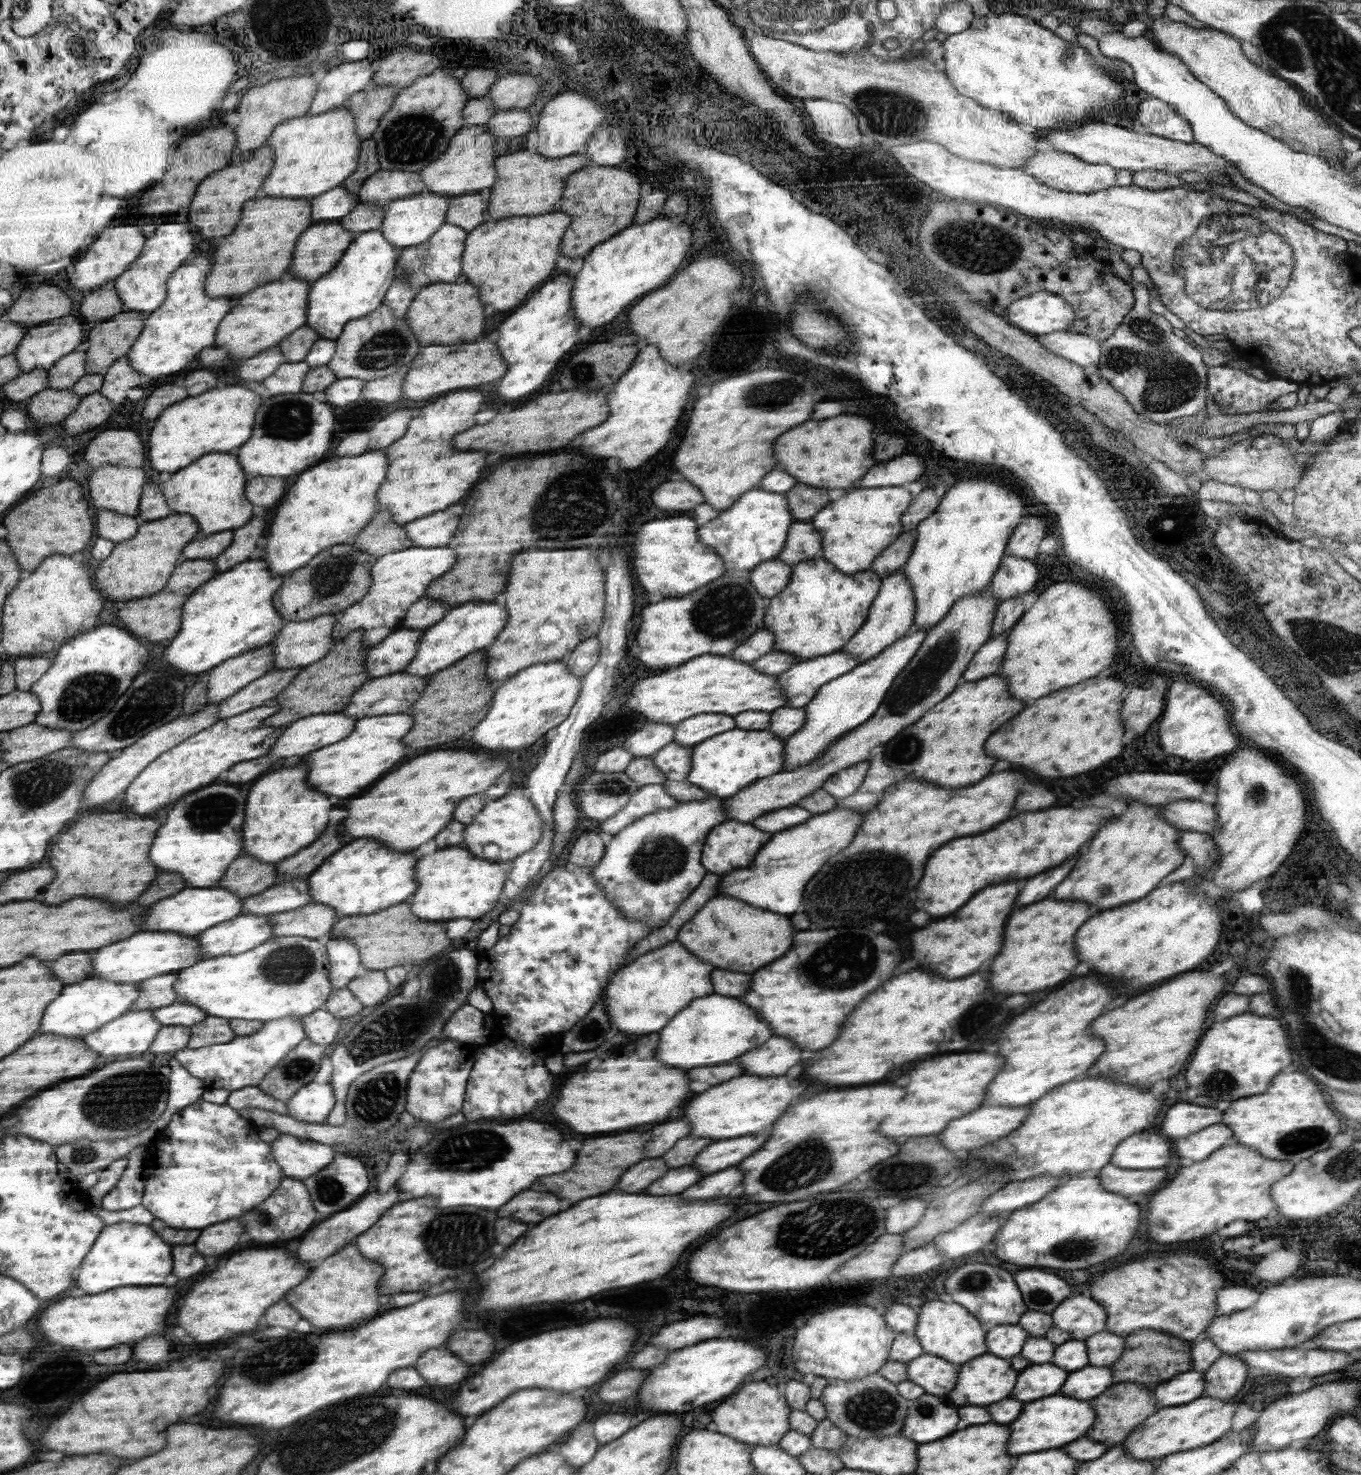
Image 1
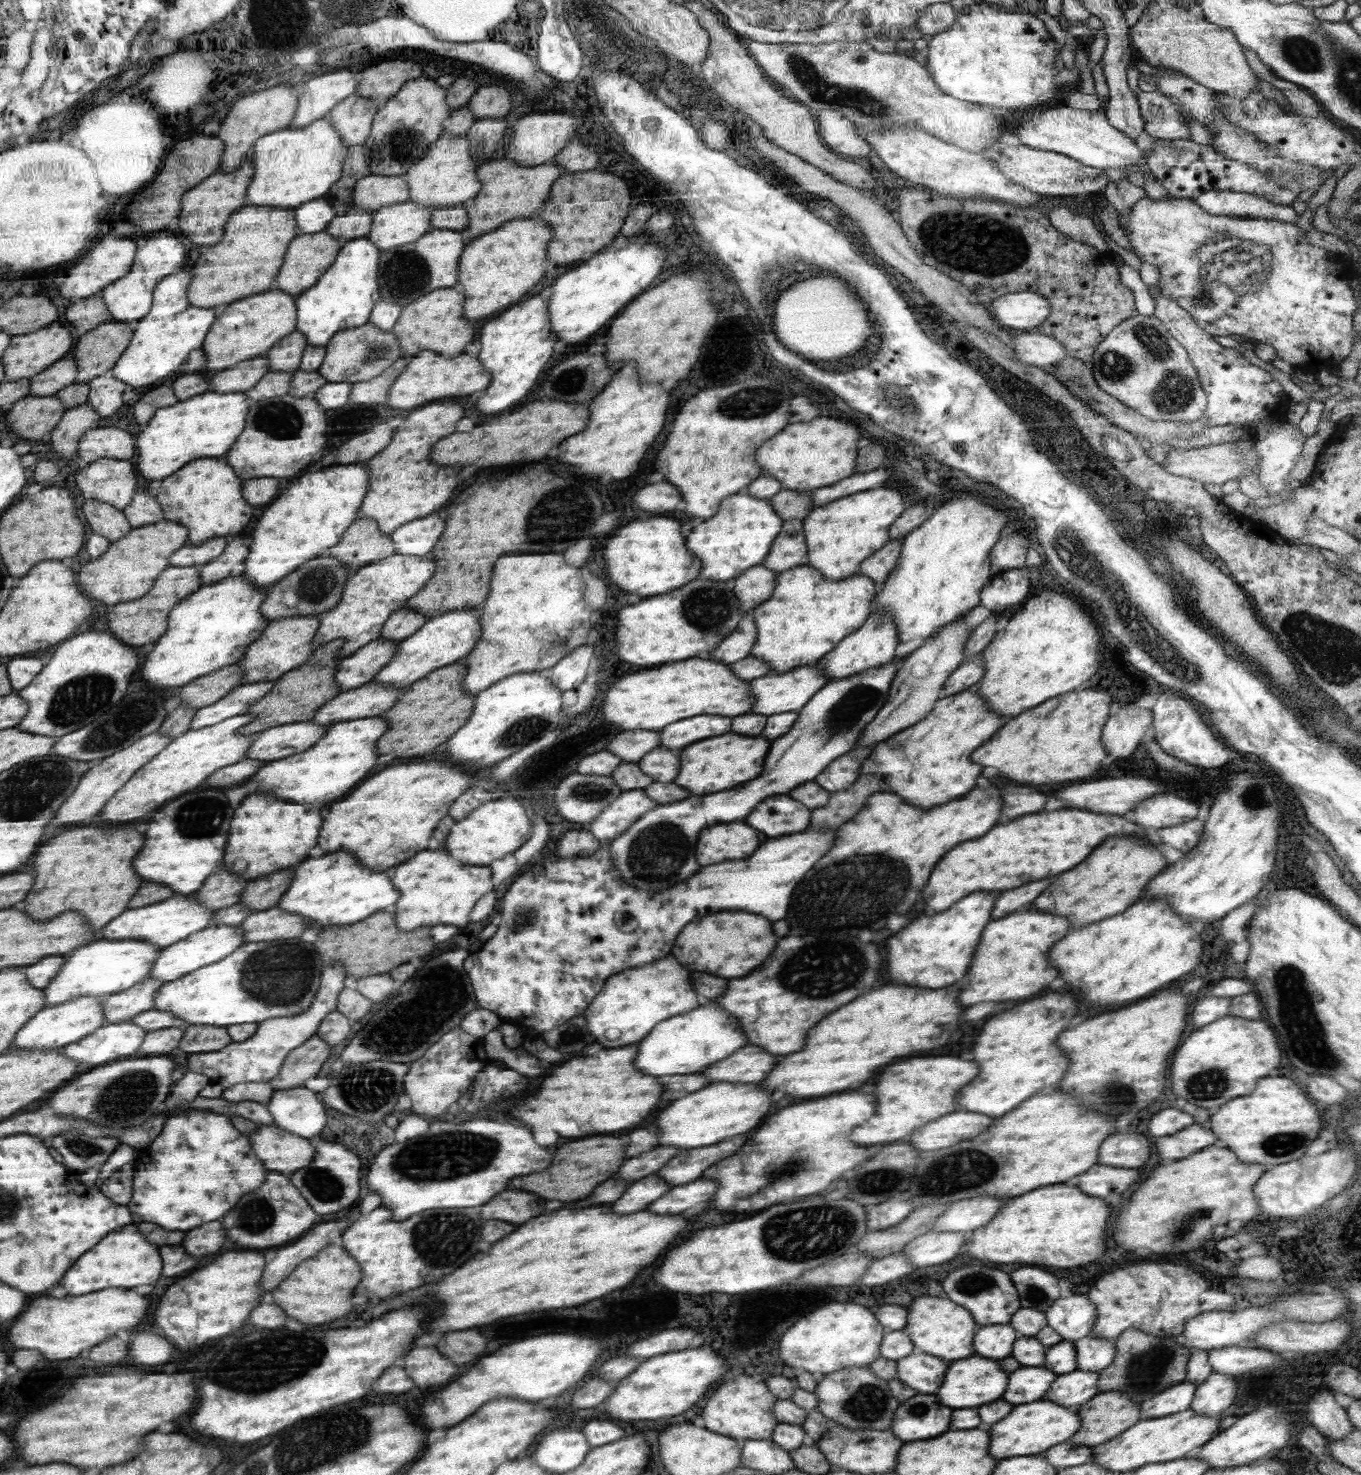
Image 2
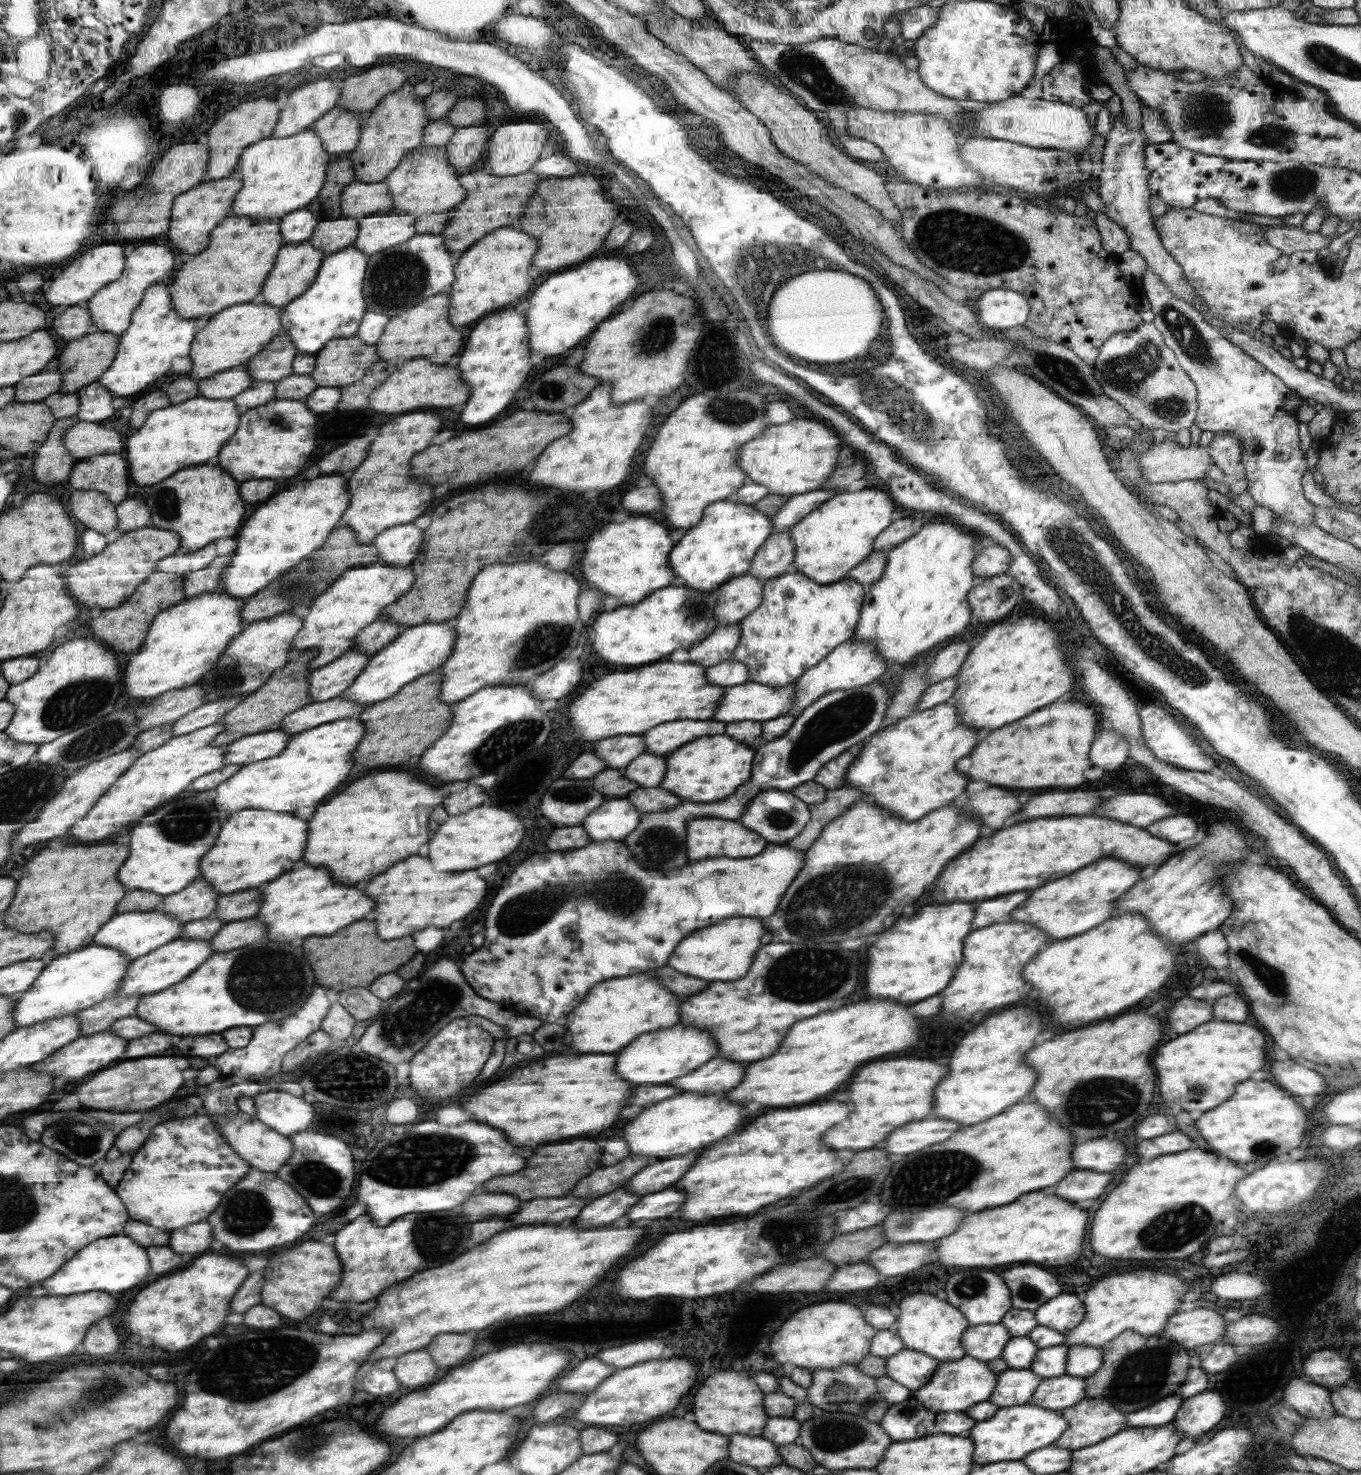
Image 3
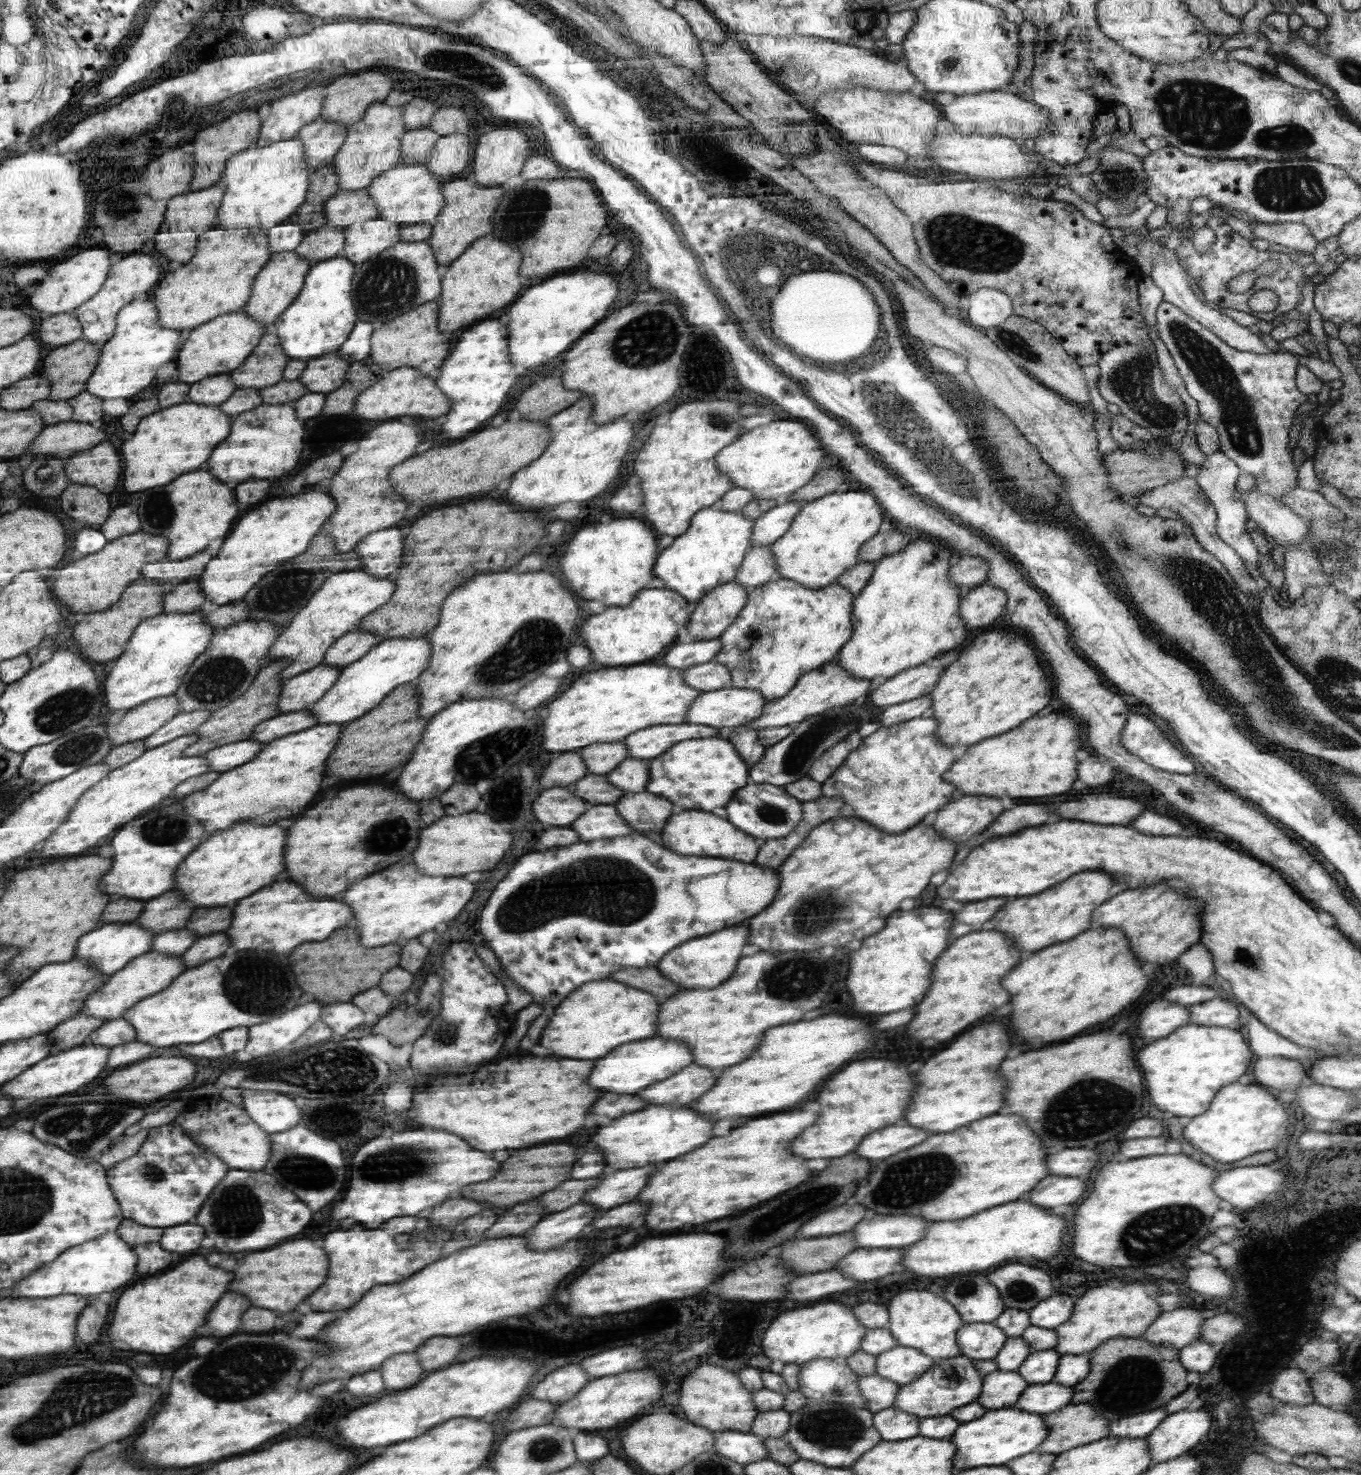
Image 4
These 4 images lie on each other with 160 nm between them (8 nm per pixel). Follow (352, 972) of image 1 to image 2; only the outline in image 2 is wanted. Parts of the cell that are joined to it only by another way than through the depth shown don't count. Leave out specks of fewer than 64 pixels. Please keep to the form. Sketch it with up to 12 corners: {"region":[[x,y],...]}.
{"region":[[345,964],[324,965],[303,1013],[258,1024],[254,1038],[192,1054],[209,1084],[268,1082],[337,1007]]}

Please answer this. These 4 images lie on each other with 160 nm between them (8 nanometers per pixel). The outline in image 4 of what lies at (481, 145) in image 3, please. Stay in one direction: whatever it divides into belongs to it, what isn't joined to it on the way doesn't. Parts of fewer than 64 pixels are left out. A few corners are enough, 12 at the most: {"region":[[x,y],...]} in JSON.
{"region":[[467,134],[441,136],[424,163],[438,176],[470,166]]}

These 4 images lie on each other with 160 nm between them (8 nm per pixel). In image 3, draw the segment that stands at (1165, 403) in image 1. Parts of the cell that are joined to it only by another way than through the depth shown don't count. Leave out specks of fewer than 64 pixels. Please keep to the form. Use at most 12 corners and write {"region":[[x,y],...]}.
{"region":[[1153,322],[1113,334],[1092,367],[1143,427],[1195,423],[1196,385]]}

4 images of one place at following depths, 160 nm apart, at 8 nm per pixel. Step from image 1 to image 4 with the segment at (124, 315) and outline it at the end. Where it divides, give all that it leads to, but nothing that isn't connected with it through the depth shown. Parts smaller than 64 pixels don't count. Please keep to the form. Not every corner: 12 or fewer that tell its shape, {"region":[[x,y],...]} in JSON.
{"region":[[82,337],[42,363],[50,400],[87,390],[103,350]]}

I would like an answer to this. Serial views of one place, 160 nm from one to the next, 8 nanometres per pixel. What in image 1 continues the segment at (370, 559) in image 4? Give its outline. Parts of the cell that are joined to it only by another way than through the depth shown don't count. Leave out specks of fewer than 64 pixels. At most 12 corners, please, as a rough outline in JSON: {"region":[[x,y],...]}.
{"region":[[441,510],[404,524],[413,546],[448,547],[460,522]]}

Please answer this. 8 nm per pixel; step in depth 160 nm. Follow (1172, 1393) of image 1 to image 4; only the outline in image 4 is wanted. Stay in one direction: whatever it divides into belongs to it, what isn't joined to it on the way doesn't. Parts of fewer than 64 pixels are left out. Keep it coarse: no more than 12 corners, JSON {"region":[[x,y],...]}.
{"region":[[1165,1407],[1120,1417],[1110,1437],[1143,1438],[1167,1417]]}

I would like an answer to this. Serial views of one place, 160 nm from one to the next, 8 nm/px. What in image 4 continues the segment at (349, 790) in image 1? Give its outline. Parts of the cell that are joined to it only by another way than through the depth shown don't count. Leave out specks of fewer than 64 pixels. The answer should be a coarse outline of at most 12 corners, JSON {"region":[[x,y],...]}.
{"region":[[344,726],[269,742],[186,796],[210,832],[304,812]]}

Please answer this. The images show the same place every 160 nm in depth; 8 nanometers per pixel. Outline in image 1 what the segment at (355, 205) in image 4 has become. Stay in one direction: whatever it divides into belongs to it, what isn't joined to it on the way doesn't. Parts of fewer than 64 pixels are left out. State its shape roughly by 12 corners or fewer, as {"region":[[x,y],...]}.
{"region":[[380,169],[358,192],[385,207],[427,190],[420,173]]}

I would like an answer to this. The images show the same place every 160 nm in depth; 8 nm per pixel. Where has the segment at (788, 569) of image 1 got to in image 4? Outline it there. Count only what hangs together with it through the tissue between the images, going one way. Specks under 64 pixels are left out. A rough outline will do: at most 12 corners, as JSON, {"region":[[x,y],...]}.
{"region":[[732,581],[693,603],[685,634],[720,638],[749,602]]}

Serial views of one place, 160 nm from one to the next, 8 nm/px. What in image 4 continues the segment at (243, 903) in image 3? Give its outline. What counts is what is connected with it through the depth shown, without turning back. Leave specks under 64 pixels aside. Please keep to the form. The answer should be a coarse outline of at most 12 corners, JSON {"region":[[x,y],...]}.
{"region":[[230,907],[196,908],[186,929],[198,937],[230,928]]}

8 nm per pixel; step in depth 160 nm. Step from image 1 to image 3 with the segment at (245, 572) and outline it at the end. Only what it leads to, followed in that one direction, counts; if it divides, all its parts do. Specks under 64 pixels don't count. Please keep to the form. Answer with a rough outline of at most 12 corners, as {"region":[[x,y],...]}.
{"region":[[205,592],[158,613],[127,654],[126,694],[198,683],[248,623]]}

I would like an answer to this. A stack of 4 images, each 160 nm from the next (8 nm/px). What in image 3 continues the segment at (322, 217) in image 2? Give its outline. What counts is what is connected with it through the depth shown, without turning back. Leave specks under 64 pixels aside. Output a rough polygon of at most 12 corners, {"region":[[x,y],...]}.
{"region":[[312,207],[280,220],[284,245],[310,241],[318,216]]}

